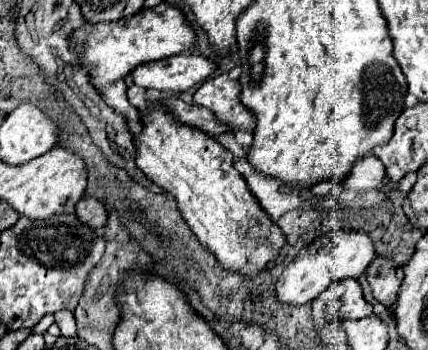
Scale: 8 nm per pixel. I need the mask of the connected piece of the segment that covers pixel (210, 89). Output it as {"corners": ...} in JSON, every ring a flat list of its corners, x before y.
{"corners":[[228,73,204,81,194,93,194,103,212,109,218,121,224,121,234,133,252,131,256,127,254,113,240,101,240,83,232,81]]}

